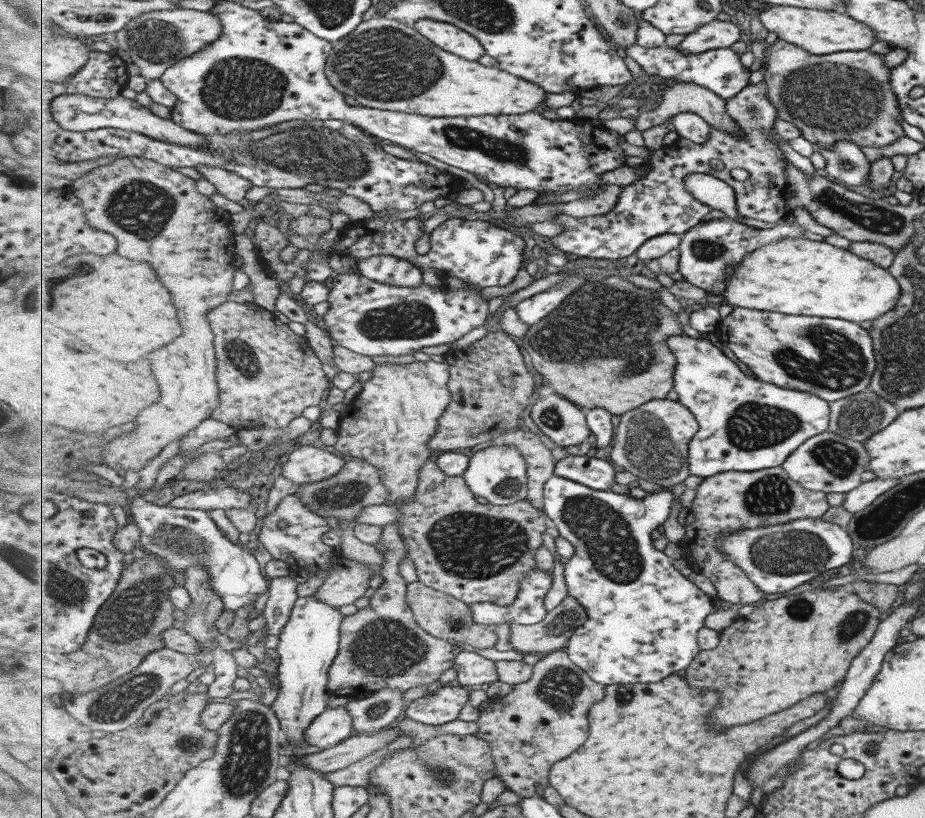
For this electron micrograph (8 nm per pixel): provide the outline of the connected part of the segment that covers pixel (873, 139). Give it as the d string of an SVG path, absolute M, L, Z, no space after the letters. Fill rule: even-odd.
M777 38L764 57L764 80L779 118L797 126L800 136L813 146L831 147L835 141L847 139L859 146L879 148L905 135L897 120L901 110L889 86L891 68L883 66L883 54L865 49L813 55Z

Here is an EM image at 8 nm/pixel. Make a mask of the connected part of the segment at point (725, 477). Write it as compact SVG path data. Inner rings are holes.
M782 466L750 473L730 471L717 474L707 478L697 488L696 497L690 507L695 520L685 525L687 536L679 547L686 553L686 561L692 570L701 572L711 580L723 603L734 607L753 604L766 596L766 593L747 576L743 568L729 560L729 556L719 548L721 537L745 527L753 529L799 518L817 518L829 507L825 493L805 489Z

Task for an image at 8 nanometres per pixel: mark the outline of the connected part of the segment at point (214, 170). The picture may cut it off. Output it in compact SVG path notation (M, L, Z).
M197 165L196 170L217 186L219 195L237 203L244 200L247 192L253 188L253 181L225 167Z

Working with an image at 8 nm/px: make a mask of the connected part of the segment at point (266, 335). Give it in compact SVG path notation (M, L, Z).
M227 301L210 312L214 331L214 348L218 358L218 383L221 404L211 417L226 422L238 430L247 427L287 427L296 418L303 416L309 406L325 406L325 397L332 387L332 379L324 369L322 359L313 351L304 336L295 334L287 324L275 317L273 311L257 303Z

